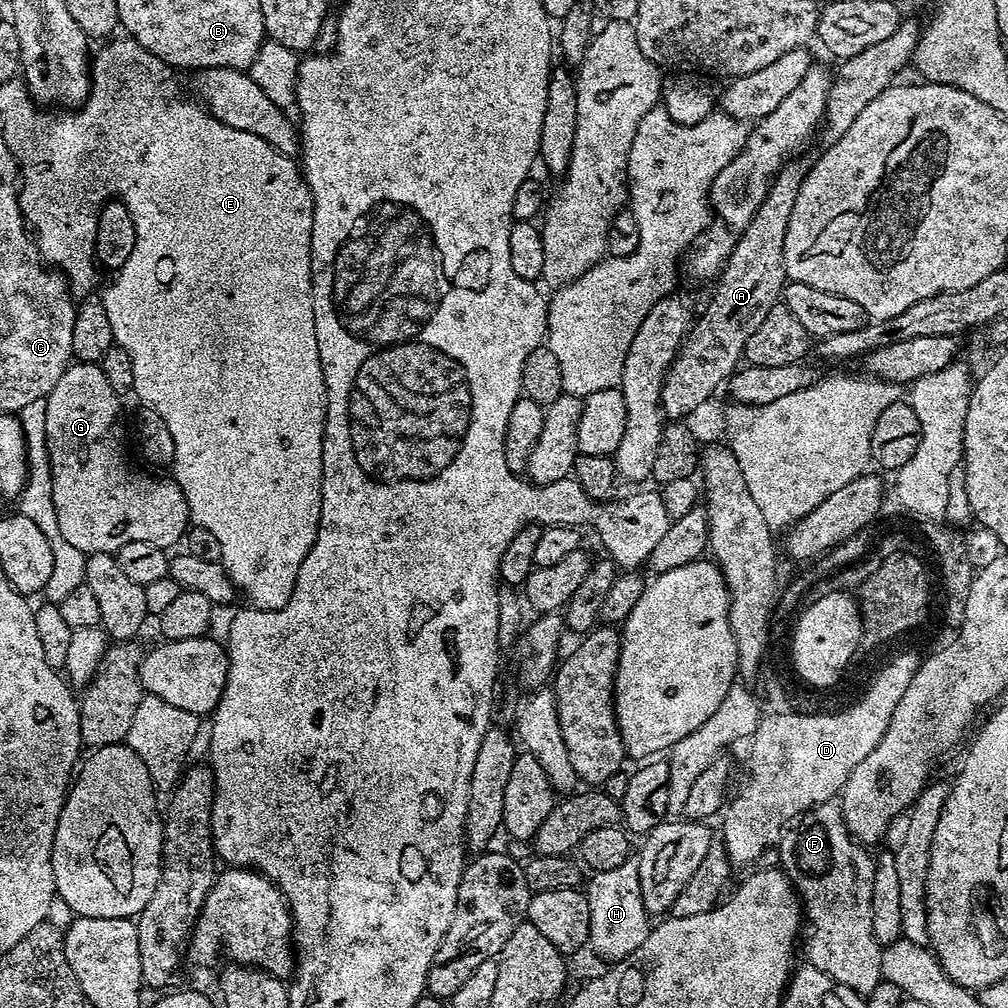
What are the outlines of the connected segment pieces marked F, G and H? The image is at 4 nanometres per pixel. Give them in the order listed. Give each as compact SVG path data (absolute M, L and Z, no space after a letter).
M828 800L805 812L785 831L778 845L779 867L800 898L802 916L806 923L802 928L803 958L817 967L834 982L848 986L858 995L867 998L882 979L882 946L874 938L874 918L870 898L874 898L874 870L876 860L869 849L853 836L844 821L844 809L836 800Z
M73 362L58 378L58 386L44 400L46 406L46 444L52 467L54 514L58 514L58 530L70 546L78 546L86 554L110 552L115 554L126 542L150 542L168 550L171 544L185 539L190 527L188 507L175 479L159 480L132 468L124 440L120 437L121 397L106 382L99 363Z
M629 858L612 870L595 872L584 890L590 908L590 934L587 947L605 963L613 964L628 957L646 940L652 926L642 904L641 887L638 881L638 864Z

